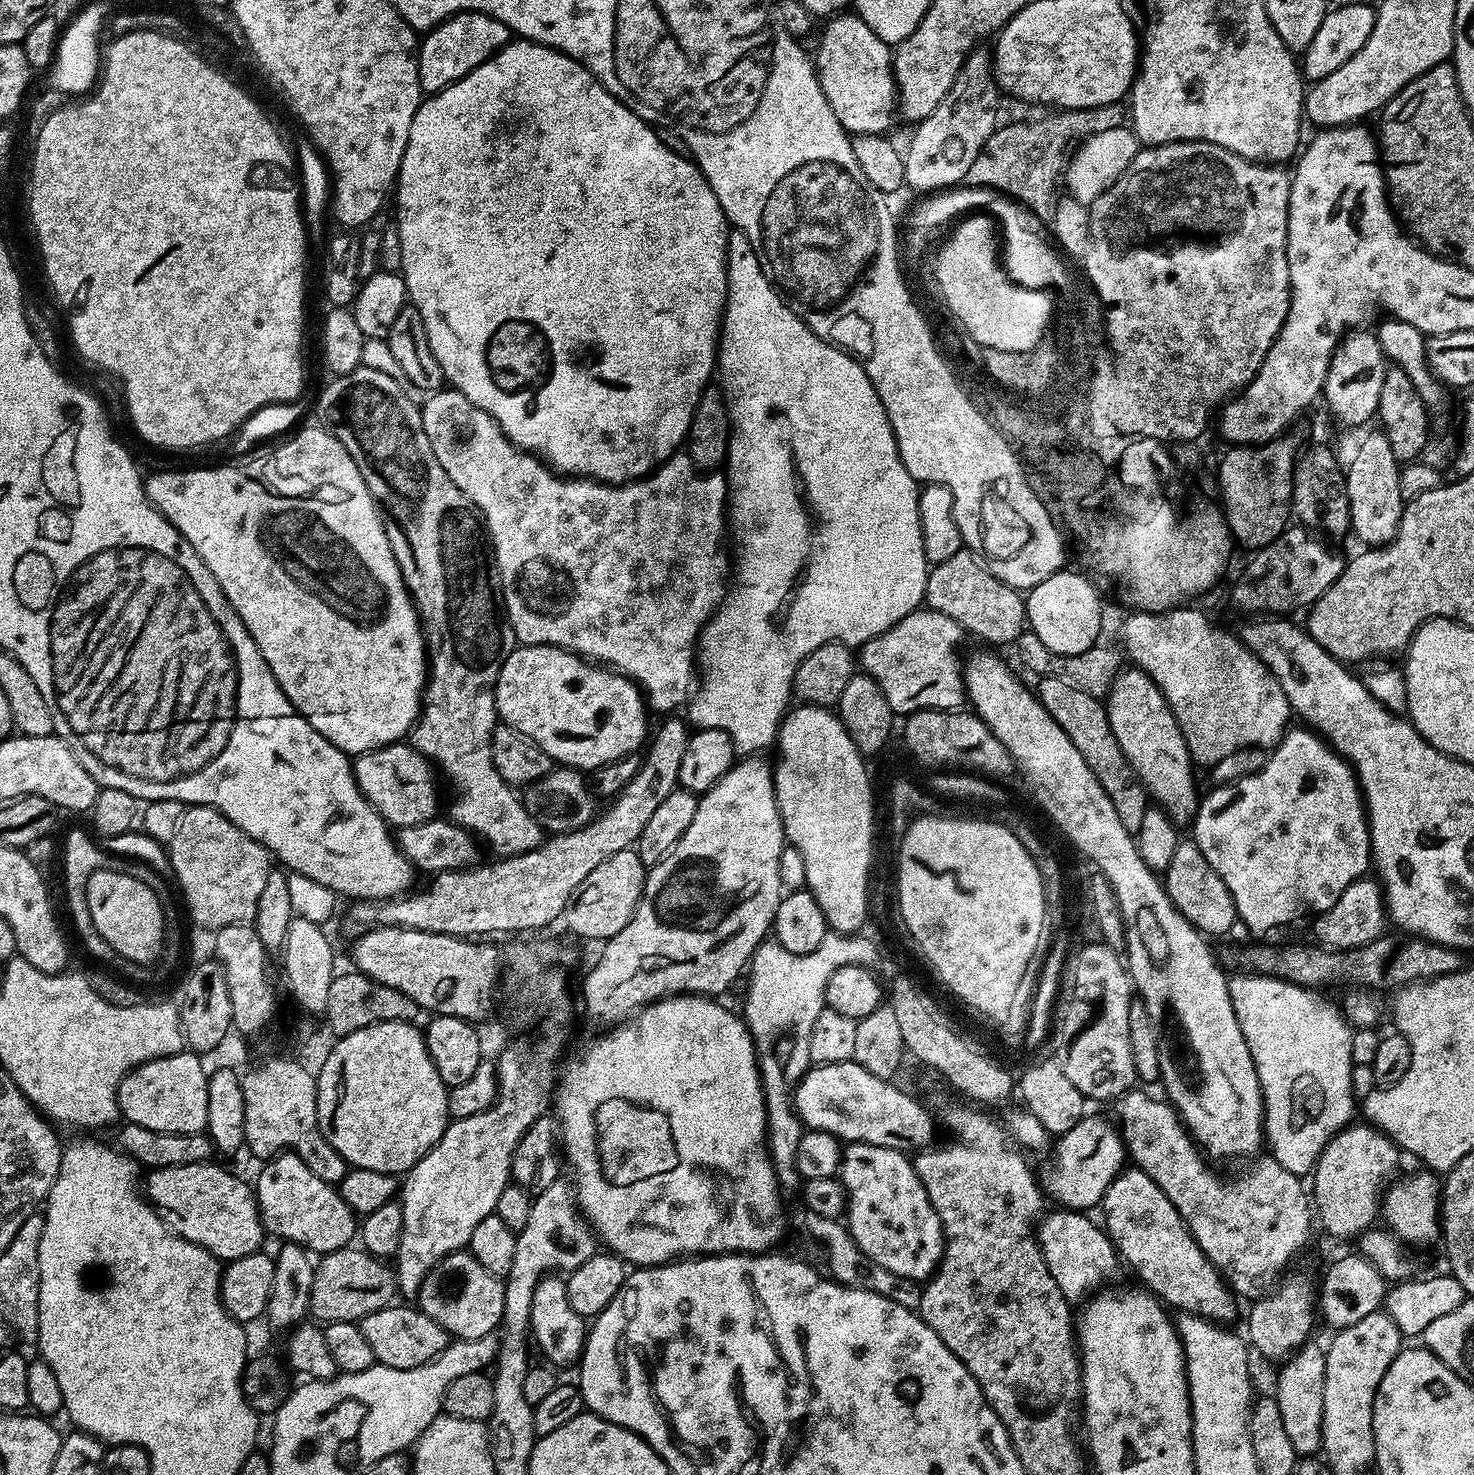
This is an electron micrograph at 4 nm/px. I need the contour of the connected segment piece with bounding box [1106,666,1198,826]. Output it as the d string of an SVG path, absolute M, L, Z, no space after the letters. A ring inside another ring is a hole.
M1128 666L1125 672L1115 673L1107 696L1110 730L1114 730L1114 738L1118 738L1118 746L1122 746L1122 754L1144 785L1145 793L1175 824L1187 825L1198 807L1196 780L1192 777L1194 761L1188 752L1186 738L1182 738L1182 730L1158 686L1139 668Z

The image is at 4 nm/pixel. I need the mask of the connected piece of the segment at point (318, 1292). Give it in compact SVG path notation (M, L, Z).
M360 1246L340 1248L319 1257L313 1274L313 1286L308 1298L308 1311L316 1322L358 1322L374 1310L382 1310L398 1296L396 1273L383 1259L372 1256Z

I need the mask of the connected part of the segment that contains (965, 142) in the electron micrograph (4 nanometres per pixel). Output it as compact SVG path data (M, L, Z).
M977 46L962 62L962 70L954 78L954 86L946 90L946 98L938 102L934 114L915 125L916 133L912 136L904 154L904 182L905 185L918 194L940 193L954 189L963 181L966 170L970 170L974 158L986 146L990 134L994 134L998 127L996 111L1000 108L1002 93L996 83L994 71L994 56Z

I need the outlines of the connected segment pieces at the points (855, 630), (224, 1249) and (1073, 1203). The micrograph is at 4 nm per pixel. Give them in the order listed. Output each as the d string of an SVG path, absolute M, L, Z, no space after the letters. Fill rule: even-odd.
M732 230L728 233L728 298L724 301L722 309L722 327L720 329L720 339L718 341L718 380L722 385L724 399L728 402L728 418L730 421L730 435L728 437L728 458L726 461L726 479L728 482L728 506L726 509L726 524L730 529L730 544L734 549L734 583L727 589L724 602L716 609L716 613L709 620L703 632L700 633L698 641L698 687L695 689L694 695L691 697L690 703L687 705L686 720L689 725L703 726L705 728L713 728L720 730L726 734L730 734L732 745L740 754L760 754L763 748L773 747L774 741L777 739L780 730L780 721L784 719L786 713L789 711L790 703L793 699L794 693L792 690L792 679L798 670L798 666L806 657L814 650L818 650L818 646L829 644L831 640L836 640L839 644L846 644L849 646L859 646L870 638L874 638L878 634L882 634L886 630L890 630L890 626L894 626L902 618L906 618L906 614L916 611L925 603L924 591L926 590L926 582L928 581L928 574L930 565L926 558L926 550L922 550L922 526L920 525L920 515L918 514L918 498L920 497L920 488L918 481L912 477L910 470L906 470L906 466L902 462L902 458L898 454L898 446L896 445L896 435L888 421L886 410L882 406L882 398L878 398L878 390L874 390L874 386L870 382L870 378L866 374L866 370L861 366L860 361L855 356L847 353L842 348L837 348L835 344L829 344L828 341L818 338L808 329L807 324L792 313L791 308L784 303L783 296L772 287L764 276L764 271L760 265L759 258L756 257L756 252L752 249L751 244L748 243L746 234L739 230Z
M212 1163L177 1164L153 1171L146 1196L166 1217L172 1231L191 1244L201 1244L217 1260L227 1262L234 1256L232 1244L240 1248L236 1250L259 1249L266 1229L253 1185L231 1176L222 1165Z
M1088 1114L1055 1141L1051 1153L1052 1169L1042 1184L1047 1191L1048 1188L1052 1191L1053 1198L1060 1203L1057 1205L1068 1210L1092 1210L1088 1208L1095 1204L1097 1207L1103 1201L1106 1190L1126 1164L1124 1141L1115 1131L1112 1132L1108 1132L1106 1121Z

